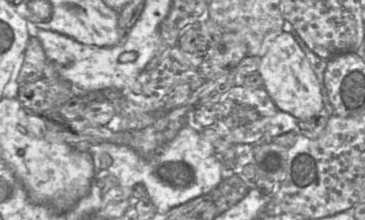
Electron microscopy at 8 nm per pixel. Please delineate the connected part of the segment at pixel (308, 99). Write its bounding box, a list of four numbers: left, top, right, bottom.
[258,29,324,121]

